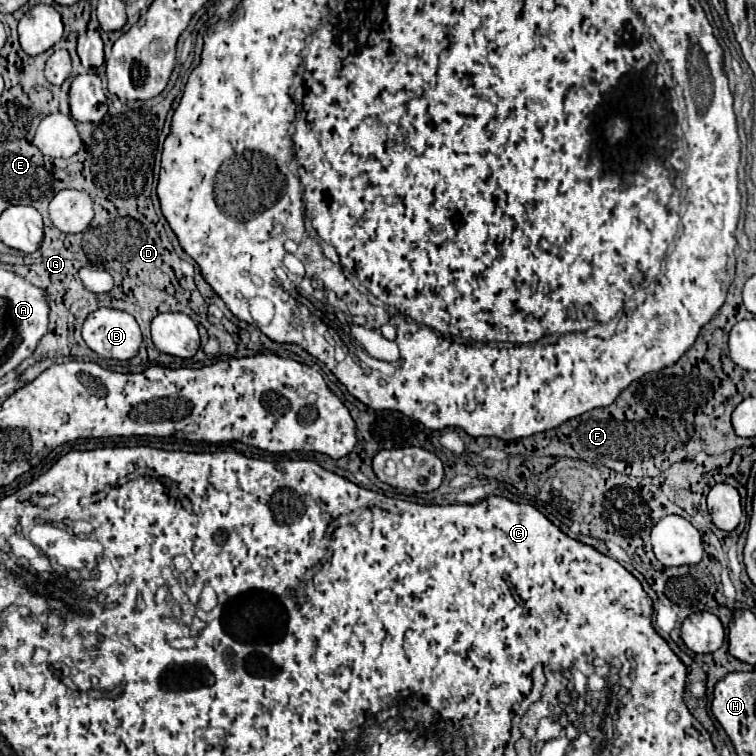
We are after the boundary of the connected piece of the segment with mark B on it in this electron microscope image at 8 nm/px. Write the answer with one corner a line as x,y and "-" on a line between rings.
97,309
83,325
83,339
103,359
129,361
139,353
143,335
133,315
117,309

